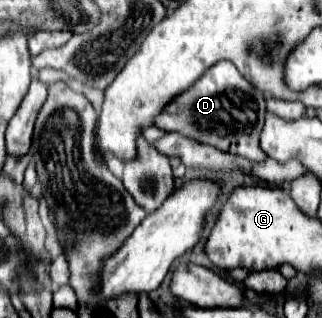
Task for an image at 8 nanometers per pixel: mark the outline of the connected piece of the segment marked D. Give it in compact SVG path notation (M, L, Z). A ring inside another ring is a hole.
M232 62L214 64L192 88L174 98L162 114L156 118L156 126L168 132L180 132L192 140L212 144L222 152L240 154L254 162L266 160L266 154L258 146L258 138L264 124L264 96L254 90L246 78L234 68Z

